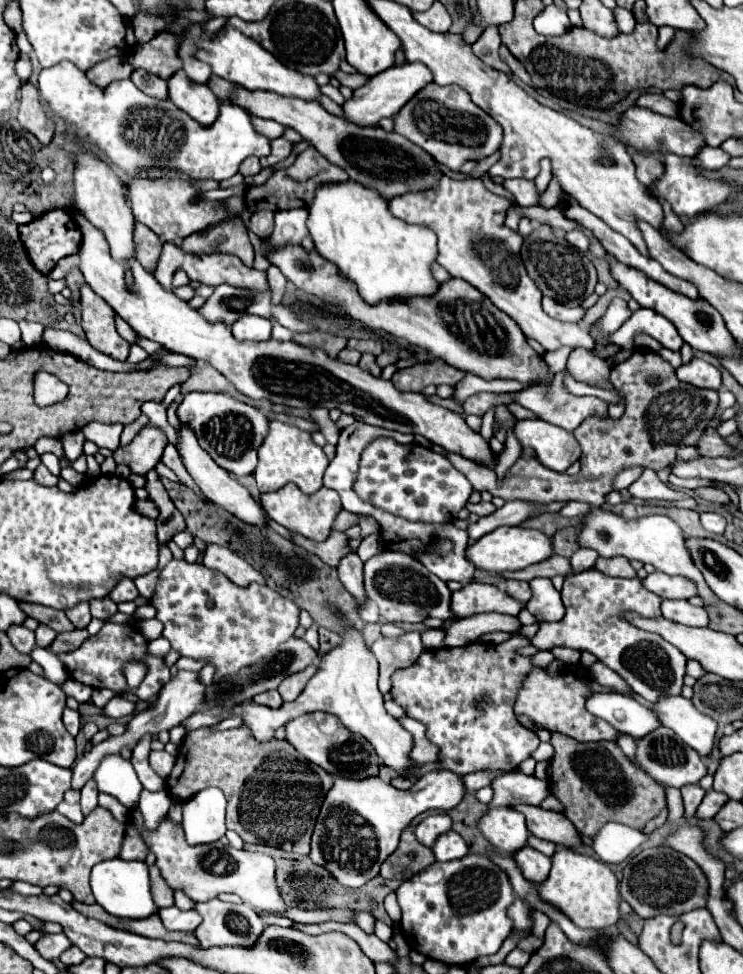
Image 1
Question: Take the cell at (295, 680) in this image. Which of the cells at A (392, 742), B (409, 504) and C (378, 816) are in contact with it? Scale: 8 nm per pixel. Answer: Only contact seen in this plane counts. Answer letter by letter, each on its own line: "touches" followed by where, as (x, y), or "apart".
A: touches (304, 687)
B: apart
C: apart

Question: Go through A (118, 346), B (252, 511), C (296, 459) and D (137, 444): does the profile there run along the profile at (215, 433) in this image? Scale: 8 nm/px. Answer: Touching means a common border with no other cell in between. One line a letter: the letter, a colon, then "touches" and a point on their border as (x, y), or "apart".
A: apart
B: touches (206, 451)
C: touches (259, 448)
D: apart

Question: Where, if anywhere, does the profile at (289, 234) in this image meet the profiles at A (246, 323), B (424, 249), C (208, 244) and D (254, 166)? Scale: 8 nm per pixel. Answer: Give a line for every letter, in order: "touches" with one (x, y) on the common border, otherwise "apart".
A: apart
B: touches (306, 223)
C: touches (252, 248)
D: apart

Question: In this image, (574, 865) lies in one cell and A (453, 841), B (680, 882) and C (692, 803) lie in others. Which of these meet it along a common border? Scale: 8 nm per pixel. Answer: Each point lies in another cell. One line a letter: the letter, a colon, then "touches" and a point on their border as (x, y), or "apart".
A: apart
B: touches (618, 889)
C: apart

